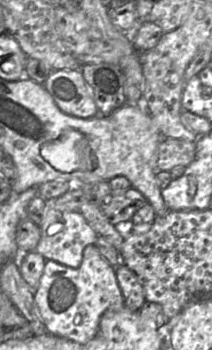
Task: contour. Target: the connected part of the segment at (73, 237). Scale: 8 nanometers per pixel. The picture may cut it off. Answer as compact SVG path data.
M55 199L46 200L44 219L41 223L41 238L33 252L41 254L46 260L54 260L62 265L78 268L83 260L86 246L94 245L98 234L79 211L60 210Z

